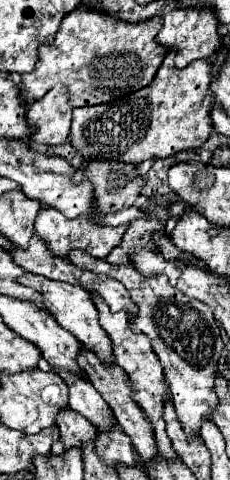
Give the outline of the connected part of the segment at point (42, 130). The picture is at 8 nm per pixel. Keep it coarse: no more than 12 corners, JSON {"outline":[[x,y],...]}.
{"outline":[[57,84],[27,110],[33,144],[63,144],[71,126]]}

